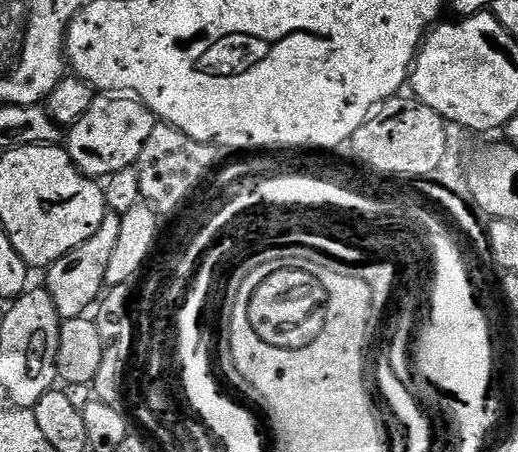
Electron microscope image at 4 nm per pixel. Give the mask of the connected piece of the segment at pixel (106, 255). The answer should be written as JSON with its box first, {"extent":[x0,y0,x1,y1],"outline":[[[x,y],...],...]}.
{"extent":[44,212,121,319],"outline":[[[107,212],[104,223],[96,227],[96,235],[92,235],[92,239],[80,243],[80,247],[68,251],[68,255],[56,259],[56,263],[52,263],[45,270],[44,288],[52,295],[59,317],[65,319],[89,314],[89,309],[93,305],[95,308],[96,302],[103,296],[107,288],[108,263],[112,260],[112,251],[116,251],[120,243],[121,222],[119,214]]]}

